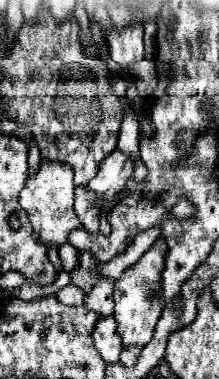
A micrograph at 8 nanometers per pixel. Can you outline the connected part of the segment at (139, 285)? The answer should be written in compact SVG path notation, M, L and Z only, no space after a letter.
M158 238L152 248L134 264L130 266L116 282L114 282L114 318L118 322L118 332L122 336L124 348L138 344L144 346L152 340L154 326L164 310L164 298L160 296L160 278L164 268L164 256L166 256L166 238Z

